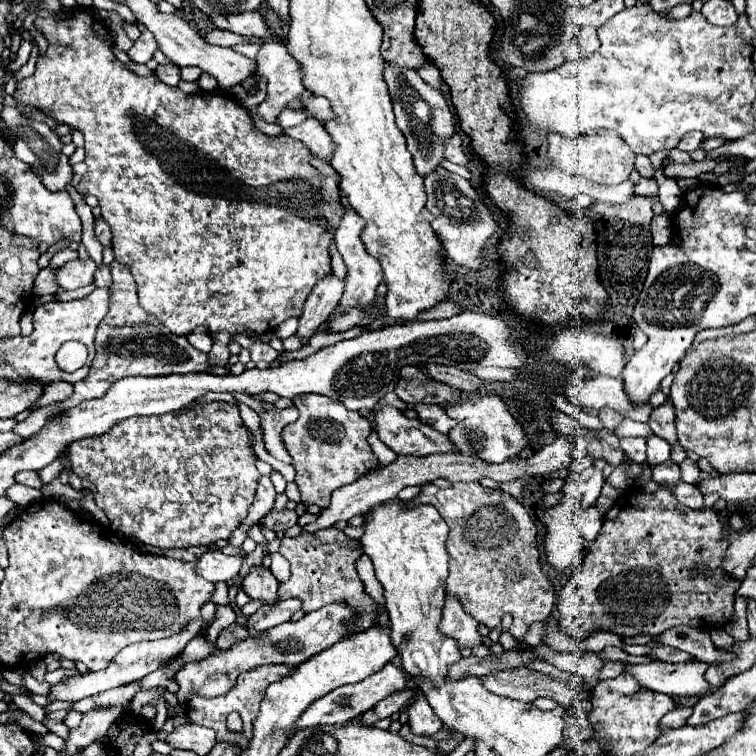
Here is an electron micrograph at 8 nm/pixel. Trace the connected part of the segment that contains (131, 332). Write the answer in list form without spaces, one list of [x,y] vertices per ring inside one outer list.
[[[113,262],[111,266],[111,304],[107,316],[101,320],[97,328],[95,348],[97,356],[91,364],[91,370],[85,380],[75,384],[75,392],[71,398],[55,402],[34,410],[29,416],[14,427],[13,432],[26,439],[39,432],[46,424],[46,419],[55,412],[62,412],[81,404],[81,400],[103,396],[109,386],[127,376],[167,376],[167,374],[187,374],[187,372],[207,372],[209,362],[207,354],[193,348],[187,338],[169,332],[163,324],[159,324],[151,314],[147,314],[137,298],[135,280],[123,264]]]

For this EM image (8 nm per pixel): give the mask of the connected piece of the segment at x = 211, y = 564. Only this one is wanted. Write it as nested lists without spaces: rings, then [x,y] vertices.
[[[247,537],[241,544],[242,552],[227,556],[215,550],[209,550],[207,554],[203,554],[197,564],[199,564],[199,574],[205,576],[209,582],[227,582],[231,578],[235,578],[239,574],[239,568],[243,566],[243,560],[256,547],[253,539]]]

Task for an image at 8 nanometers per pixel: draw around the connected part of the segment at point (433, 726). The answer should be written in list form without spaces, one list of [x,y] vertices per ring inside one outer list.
[[[417,696],[417,700],[413,702],[413,706],[407,708],[409,714],[409,724],[411,730],[415,734],[437,734],[443,728],[443,722],[433,714],[433,708],[429,706],[429,702],[425,700],[425,696]]]

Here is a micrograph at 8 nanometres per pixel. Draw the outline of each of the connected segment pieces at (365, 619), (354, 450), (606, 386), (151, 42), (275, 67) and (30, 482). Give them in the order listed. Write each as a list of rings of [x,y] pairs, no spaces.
[[[325,528],[321,532],[305,532],[295,538],[283,538],[281,540],[281,554],[291,564],[291,578],[287,582],[281,582],[279,586],[279,598],[299,598],[303,602],[303,612],[317,610],[321,606],[327,606],[337,600],[347,600],[347,604],[355,606],[361,612],[361,618],[357,622],[357,628],[353,632],[363,632],[369,626],[373,626],[377,604],[365,594],[365,586],[357,576],[355,560],[363,554],[359,540],[347,538],[337,528]]]
[[[305,394],[295,396],[293,404],[299,410],[299,420],[283,428],[283,444],[293,456],[293,468],[297,472],[295,482],[301,492],[301,502],[317,504],[321,508],[329,506],[331,492],[355,482],[369,468],[377,466],[377,458],[367,448],[367,436],[371,434],[371,424],[359,412],[347,410],[343,402],[329,400],[329,396]]]
[[[577,374],[569,376],[569,384],[565,388],[565,396],[581,406],[581,408],[603,408],[609,406],[617,410],[621,416],[649,422],[653,406],[651,404],[633,404],[629,396],[625,396],[625,384],[621,378],[609,378],[603,374],[591,378],[579,378]]]
[[[145,30],[127,54],[129,54],[137,64],[147,64],[157,50],[159,50],[159,48],[157,48],[155,36],[153,36],[149,30]]]
[[[265,42],[257,54],[257,73],[253,76],[257,84],[260,76],[267,78],[267,96],[257,110],[265,122],[273,124],[281,110],[307,90],[303,86],[303,68],[283,44]]]
[[[25,470],[25,472],[19,472],[19,474],[15,476],[15,480],[17,480],[19,484],[23,484],[23,486],[29,486],[29,488],[37,488],[37,490],[43,486],[43,482],[41,482],[39,474],[37,474],[37,472],[33,472],[33,470]]]

